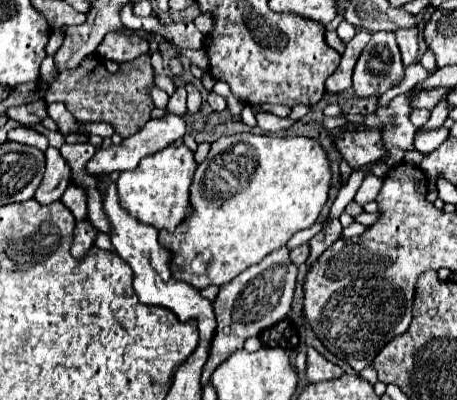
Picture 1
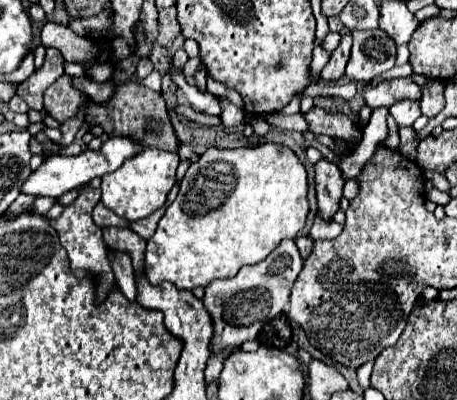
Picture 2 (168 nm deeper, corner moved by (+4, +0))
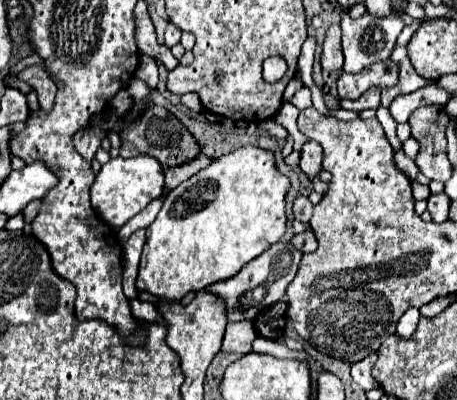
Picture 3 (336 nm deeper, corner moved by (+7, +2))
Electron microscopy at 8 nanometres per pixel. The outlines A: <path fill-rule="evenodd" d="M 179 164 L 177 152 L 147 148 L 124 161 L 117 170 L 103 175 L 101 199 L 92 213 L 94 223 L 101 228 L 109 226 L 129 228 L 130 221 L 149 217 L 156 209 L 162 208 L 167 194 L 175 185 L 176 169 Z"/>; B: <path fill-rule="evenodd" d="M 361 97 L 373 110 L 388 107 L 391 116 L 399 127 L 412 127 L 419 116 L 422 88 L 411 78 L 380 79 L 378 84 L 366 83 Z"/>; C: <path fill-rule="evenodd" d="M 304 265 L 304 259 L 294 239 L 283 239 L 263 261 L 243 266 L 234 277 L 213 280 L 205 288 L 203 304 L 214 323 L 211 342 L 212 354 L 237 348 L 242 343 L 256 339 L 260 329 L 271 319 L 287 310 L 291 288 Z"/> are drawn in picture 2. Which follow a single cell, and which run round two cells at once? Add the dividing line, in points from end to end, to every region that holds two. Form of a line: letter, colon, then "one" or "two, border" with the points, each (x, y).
A: two, border (100, 202), (115, 215), (126, 218), (129, 221)
B: two, border (419, 101), (402, 99), (397, 100), (388, 107)
C: one

